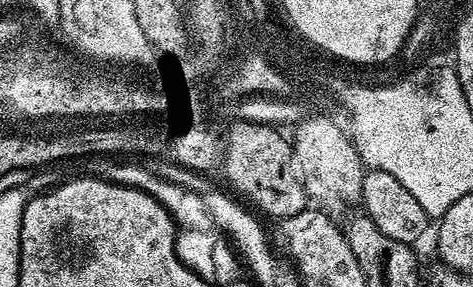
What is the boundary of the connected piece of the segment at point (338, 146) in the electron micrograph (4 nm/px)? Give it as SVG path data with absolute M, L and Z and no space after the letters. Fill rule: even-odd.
M311 114L296 123L293 130L294 163L297 165L298 177L303 183L308 201L316 209L328 214L336 214L335 212L341 211L346 204L358 205L365 165L344 125L342 128L327 116Z

